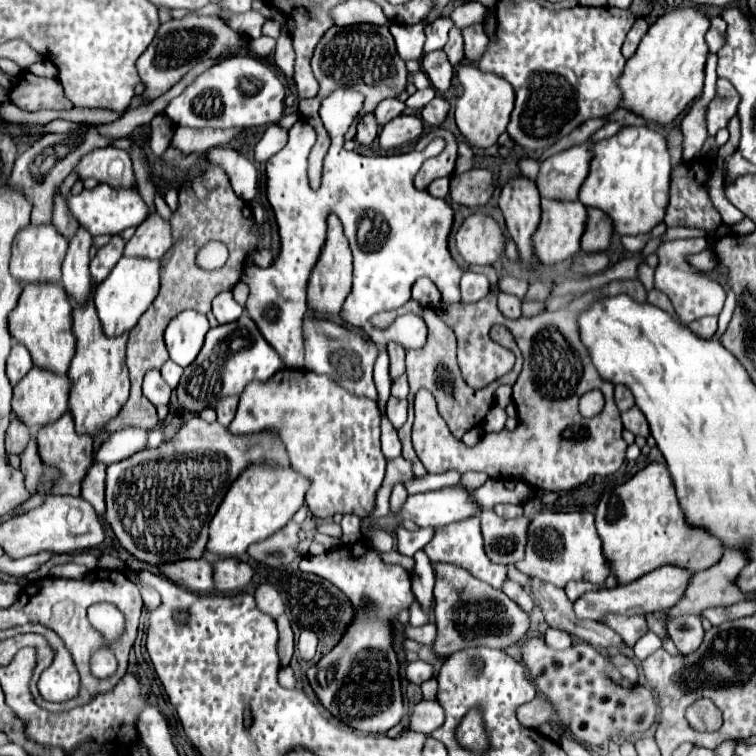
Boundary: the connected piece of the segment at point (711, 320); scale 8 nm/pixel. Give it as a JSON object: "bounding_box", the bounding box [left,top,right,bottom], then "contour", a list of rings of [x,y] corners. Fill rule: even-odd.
{"bounding_box":[688,317,718,339],"contour":[[[702,317],[698,321],[692,321],[688,327],[702,339],[712,339],[718,329],[718,317]]]}

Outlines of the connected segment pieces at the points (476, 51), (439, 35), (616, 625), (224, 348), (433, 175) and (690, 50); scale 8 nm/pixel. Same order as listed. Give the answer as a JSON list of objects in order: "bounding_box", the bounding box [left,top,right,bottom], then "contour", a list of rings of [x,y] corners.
[{"bounding_box":[462,23,488,61],"contour":[[[474,23],[462,29],[462,37],[464,37],[464,55],[468,61],[478,61],[482,57],[482,53],[486,51],[488,45],[488,35],[484,33],[484,25],[482,23]]]},{"bounding_box":[424,17,452,53],"contour":[[[440,17],[436,19],[434,23],[430,23],[426,27],[426,43],[424,43],[424,53],[430,53],[430,51],[436,51],[436,49],[442,49],[448,41],[448,31],[452,27],[452,21],[448,17]]]},{"bounding_box":[602,613,648,647],"contour":[[[608,613],[602,623],[606,623],[608,627],[612,627],[622,639],[624,643],[628,643],[628,647],[634,647],[634,643],[648,631],[646,627],[646,619],[640,615],[620,615],[620,613]]]},{"bounding_box":[176,313,284,413],"contour":[[[242,313],[234,323],[212,327],[206,335],[200,355],[184,369],[176,387],[178,405],[184,411],[200,413],[206,407],[216,407],[216,401],[228,395],[240,395],[250,381],[268,381],[284,363],[260,335],[256,323]]]},{"bounding_box":[414,127,458,189],"contour":[[[436,127],[436,129],[432,129],[430,133],[424,133],[424,135],[418,139],[416,149],[420,149],[420,143],[430,143],[434,137],[444,137],[446,149],[444,149],[438,157],[432,157],[432,159],[424,161],[424,165],[420,167],[420,171],[418,171],[416,177],[414,177],[416,189],[426,189],[434,179],[438,179],[438,177],[450,177],[450,175],[454,173],[458,151],[456,151],[456,139],[454,139],[454,135],[452,135],[448,129]]]},{"bounding_box":[620,7,710,125],"contour":[[[676,7],[656,19],[642,37],[638,51],[626,61],[626,69],[620,75],[620,89],[624,93],[622,105],[650,121],[670,125],[686,105],[702,93],[704,65],[708,57],[704,37],[708,27],[710,19],[698,7]]]}]

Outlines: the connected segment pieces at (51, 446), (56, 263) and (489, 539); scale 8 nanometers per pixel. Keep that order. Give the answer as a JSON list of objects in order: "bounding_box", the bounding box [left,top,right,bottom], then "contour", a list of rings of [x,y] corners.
[{"bounding_box":[38,411,92,495],"contour":[[[66,411],[56,423],[50,423],[38,431],[38,451],[44,459],[44,465],[54,465],[62,471],[62,479],[56,483],[52,493],[60,495],[80,495],[80,481],[86,475],[88,467],[92,465],[92,437],[78,435],[74,429],[72,413]]]},{"bounding_box":[10,223,68,281],"contour":[[[52,223],[48,225],[28,225],[18,231],[14,245],[12,245],[12,259],[10,259],[10,273],[18,281],[60,281],[62,261],[68,251],[68,239],[60,237],[56,227]]]},{"bounding_box":[482,511,528,565],"contour":[[[482,511],[482,535],[484,549],[492,563],[514,565],[524,559],[528,543],[528,519],[502,519],[494,511]]]}]

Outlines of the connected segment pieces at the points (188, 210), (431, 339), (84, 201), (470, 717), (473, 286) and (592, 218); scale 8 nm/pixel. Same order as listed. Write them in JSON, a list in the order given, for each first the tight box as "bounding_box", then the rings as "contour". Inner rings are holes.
[{"bounding_box":[104,159,264,433],"contour":[[[206,159],[204,171],[200,175],[196,175],[194,179],[186,181],[180,187],[180,205],[174,211],[170,221],[172,221],[172,229],[174,229],[174,245],[162,257],[164,269],[162,269],[160,293],[154,299],[152,309],[148,309],[140,317],[136,327],[130,331],[130,339],[128,339],[126,365],[128,365],[130,381],[132,381],[130,397],[128,397],[126,405],[120,409],[120,413],[104,425],[106,433],[114,433],[120,427],[128,427],[128,425],[142,427],[142,429],[150,431],[158,425],[156,407],[142,393],[142,377],[146,375],[146,371],[160,369],[168,361],[168,351],[166,351],[164,337],[162,337],[166,325],[170,323],[172,317],[176,317],[184,309],[210,313],[212,299],[222,291],[234,289],[234,285],[242,277],[248,251],[254,251],[264,237],[264,229],[254,221],[250,205],[244,203],[234,193],[226,171],[210,159]],[[210,241],[224,243],[228,247],[230,255],[228,255],[228,261],[224,267],[214,269],[214,271],[204,271],[196,265],[196,255]]]},{"bounding_box":[390,299,522,439],"contour":[[[410,299],[402,309],[394,311],[390,317],[396,319],[400,313],[408,313],[408,311],[414,311],[414,313],[422,315],[424,321],[426,321],[426,325],[428,325],[428,341],[426,341],[426,345],[424,345],[422,349],[408,349],[408,351],[406,351],[406,375],[408,375],[408,381],[410,381],[410,395],[408,395],[408,399],[412,399],[412,397],[416,395],[416,391],[422,389],[422,387],[424,387],[424,389],[430,389],[432,395],[434,395],[434,399],[436,399],[436,403],[438,403],[438,411],[440,411],[442,419],[448,423],[452,435],[460,439],[468,429],[480,425],[480,423],[486,419],[486,415],[488,415],[488,411],[490,411],[490,407],[492,407],[492,403],[494,403],[494,391],[502,385],[502,381],[504,381],[504,385],[514,385],[514,383],[516,383],[516,379],[518,379],[518,375],[520,375],[520,369],[522,369],[520,349],[518,349],[512,333],[510,333],[506,327],[502,327],[502,347],[510,349],[510,351],[516,355],[516,365],[514,365],[514,369],[512,369],[510,373],[506,373],[502,379],[490,383],[490,385],[484,387],[484,389],[474,391],[474,389],[470,389],[470,387],[466,385],[466,381],[462,379],[460,367],[458,367],[458,363],[456,363],[456,345],[458,345],[458,343],[456,343],[456,333],[452,331],[452,327],[448,327],[448,325],[436,315],[436,309],[434,309],[434,307],[420,305],[420,303],[414,301],[414,299]]]},{"bounding_box":[68,183,150,235],"contour":[[[100,183],[94,189],[84,189],[80,195],[70,195],[68,209],[92,235],[116,235],[128,227],[138,227],[150,211],[136,187],[112,187],[108,183]]]},{"bounding_box":[456,709,488,751],"contour":[[[472,709],[456,727],[456,739],[468,751],[488,751],[488,731],[484,729],[484,719],[478,709]]]},{"bounding_box":[460,273,490,303],"contour":[[[464,273],[460,281],[460,289],[464,303],[476,303],[488,295],[490,281],[486,275],[480,273]]]},{"bounding_box":[582,207,612,253],"contour":[[[588,207],[588,223],[586,231],[582,235],[582,251],[586,253],[596,253],[596,251],[606,251],[610,247],[610,237],[612,237],[612,221],[606,213],[600,209]]]}]

